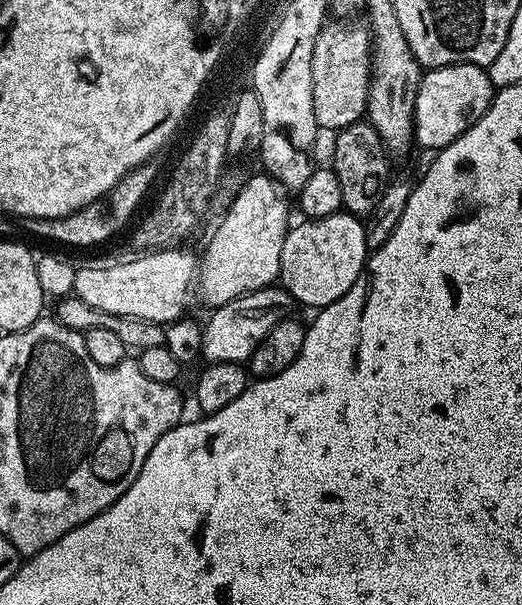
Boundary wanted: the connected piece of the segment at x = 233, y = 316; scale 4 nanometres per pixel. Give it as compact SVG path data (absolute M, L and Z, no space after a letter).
M264 288L253 290L243 295L242 298L234 298L227 305L218 307L215 314L208 322L205 322L203 332L202 357L208 363L233 362L243 364L250 359L251 351L268 337L270 331L278 325L283 313L293 306L293 299L282 288Z

